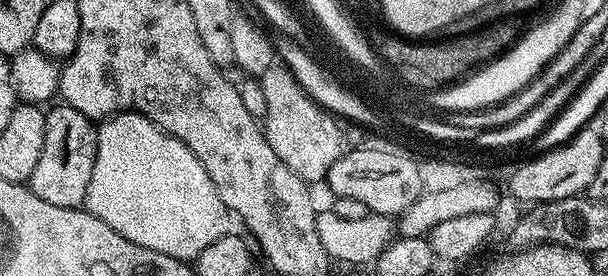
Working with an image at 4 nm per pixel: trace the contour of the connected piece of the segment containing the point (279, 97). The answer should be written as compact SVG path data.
M276 62L260 77L264 98L268 102L268 114L264 121L266 140L276 150L280 162L307 182L325 181L332 162L341 158L344 151L339 121L318 104L302 88L300 82L282 62Z

